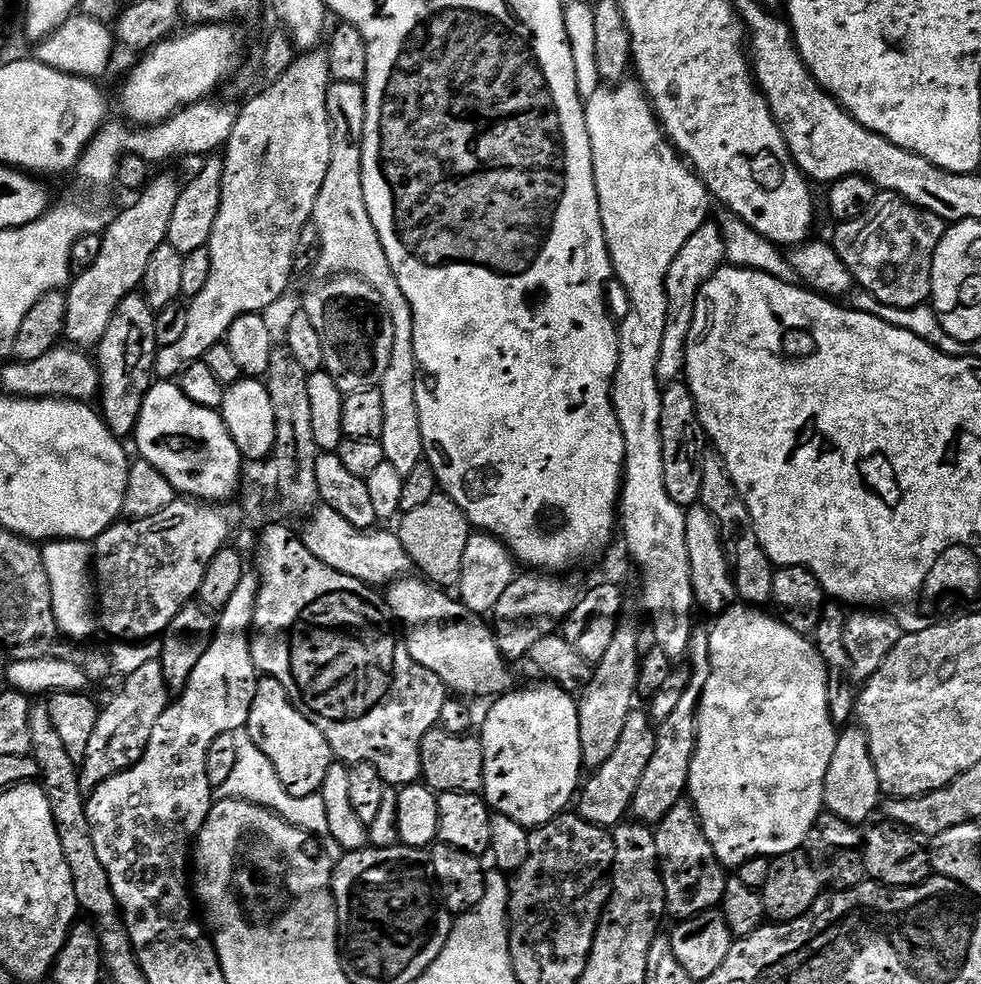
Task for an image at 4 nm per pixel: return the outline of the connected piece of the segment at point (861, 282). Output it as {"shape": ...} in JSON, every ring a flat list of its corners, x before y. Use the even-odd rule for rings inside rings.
{"shape":[[880,194,877,195,874,206,870,206,870,210,862,214,862,218,845,220,837,228,840,229,837,230,836,237,831,237,830,243,836,249,838,258,846,262,846,270,850,270,853,281,863,291,891,308,919,308,929,303,934,254,946,231,946,222,938,218,938,214,930,214,930,210,922,210,898,195]]}

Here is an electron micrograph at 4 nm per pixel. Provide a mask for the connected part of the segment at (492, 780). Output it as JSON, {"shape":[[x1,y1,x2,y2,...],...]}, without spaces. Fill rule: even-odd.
{"shape":[[540,682,544,684,532,684,529,688,517,687,515,690,509,690,503,696,495,697,491,701,492,709,484,716,484,732,479,733,480,740,484,744,484,791,483,798,493,813,506,818,514,818,514,822,518,822,526,829,540,828,546,822,550,822,555,816,561,815,565,811,564,808,568,803,573,803,574,797,577,795,578,789,582,784,582,742,580,741,580,705,577,697,573,693,568,692,565,688,560,688,557,684,551,682]]}

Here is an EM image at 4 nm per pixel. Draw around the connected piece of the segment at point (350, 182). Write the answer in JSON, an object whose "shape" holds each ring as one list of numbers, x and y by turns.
{"shape":[[333,82,328,85,328,93,326,94,326,110,330,118,330,126,332,127,332,149,330,150,330,166,326,170,326,178,322,182,322,190,318,190,318,198,316,205,312,211,312,220,316,225,318,234,320,235,320,255,316,257,316,266,314,269,315,275,320,275,320,278,331,278,334,276,356,276,360,280,365,280,372,289,374,289,380,296,380,301,383,302,385,310,388,311,388,316,392,319,394,326,394,350,390,358,390,366,386,370,386,374,382,374,382,382,378,386,382,394,382,407,383,407,383,421,382,434,380,435,379,442,384,451,384,459,390,465,394,466,394,470,398,470,398,474,405,476,410,474,410,470,414,470,414,466,418,466,424,460,424,439,422,438,422,426,418,422,418,398,416,397,416,378,418,375,418,365,416,362,416,355,414,354,414,318,412,317,412,307,406,298,406,294,402,294,402,286,398,286,398,278,394,274,394,270,390,266,390,258,386,258,386,250,382,246,382,242,378,238,378,234,374,230,374,222,368,213,366,206,366,198,364,197,364,187,362,186,362,146,364,145,364,127,366,126,366,94,364,93,363,84,355,84,354,82]]}

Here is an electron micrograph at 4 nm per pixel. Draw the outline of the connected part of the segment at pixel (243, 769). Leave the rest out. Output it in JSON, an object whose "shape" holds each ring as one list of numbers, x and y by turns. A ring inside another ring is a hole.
{"shape":[[241,730,235,733,235,737,238,742,236,769,234,774,230,774,230,778,226,778,226,782,222,782,222,786,214,789,215,799,251,800,254,804,261,804,263,808,277,812,285,822,294,825,295,828,303,828,305,832,311,832,320,841,321,848,329,858,339,857,342,849,338,846,338,842,334,842,330,834,330,822,326,822,326,802,322,802,318,794,306,798,294,798,286,790,286,786,282,786,274,766,268,761,266,754,262,754,262,750,254,746,247,731]]}

